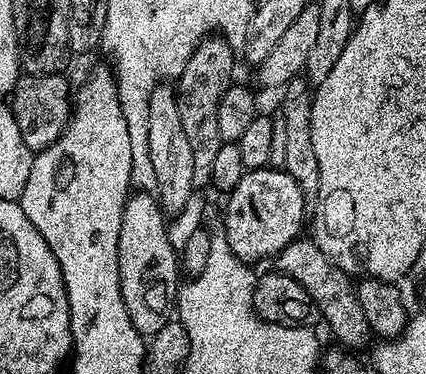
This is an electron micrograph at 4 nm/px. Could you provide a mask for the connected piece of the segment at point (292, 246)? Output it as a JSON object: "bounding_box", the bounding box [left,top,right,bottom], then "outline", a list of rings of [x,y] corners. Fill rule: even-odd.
{"bounding_box":[273,236,372,352],"outline":[[[300,236],[294,238],[277,255],[273,265],[275,265],[274,269],[278,273],[297,280],[297,284],[301,284],[305,288],[305,292],[315,301],[315,306],[319,309],[320,319],[324,323],[327,321],[327,326],[331,329],[332,336],[339,341],[336,343],[340,347],[352,352],[359,352],[359,349],[367,341],[372,341],[371,325],[369,320],[365,320],[365,312],[361,312],[361,300],[357,300],[355,295],[356,283],[353,281],[352,275],[337,268],[337,264],[333,264],[333,260],[329,260],[329,256],[325,256],[325,252],[321,252],[314,237]]]}

